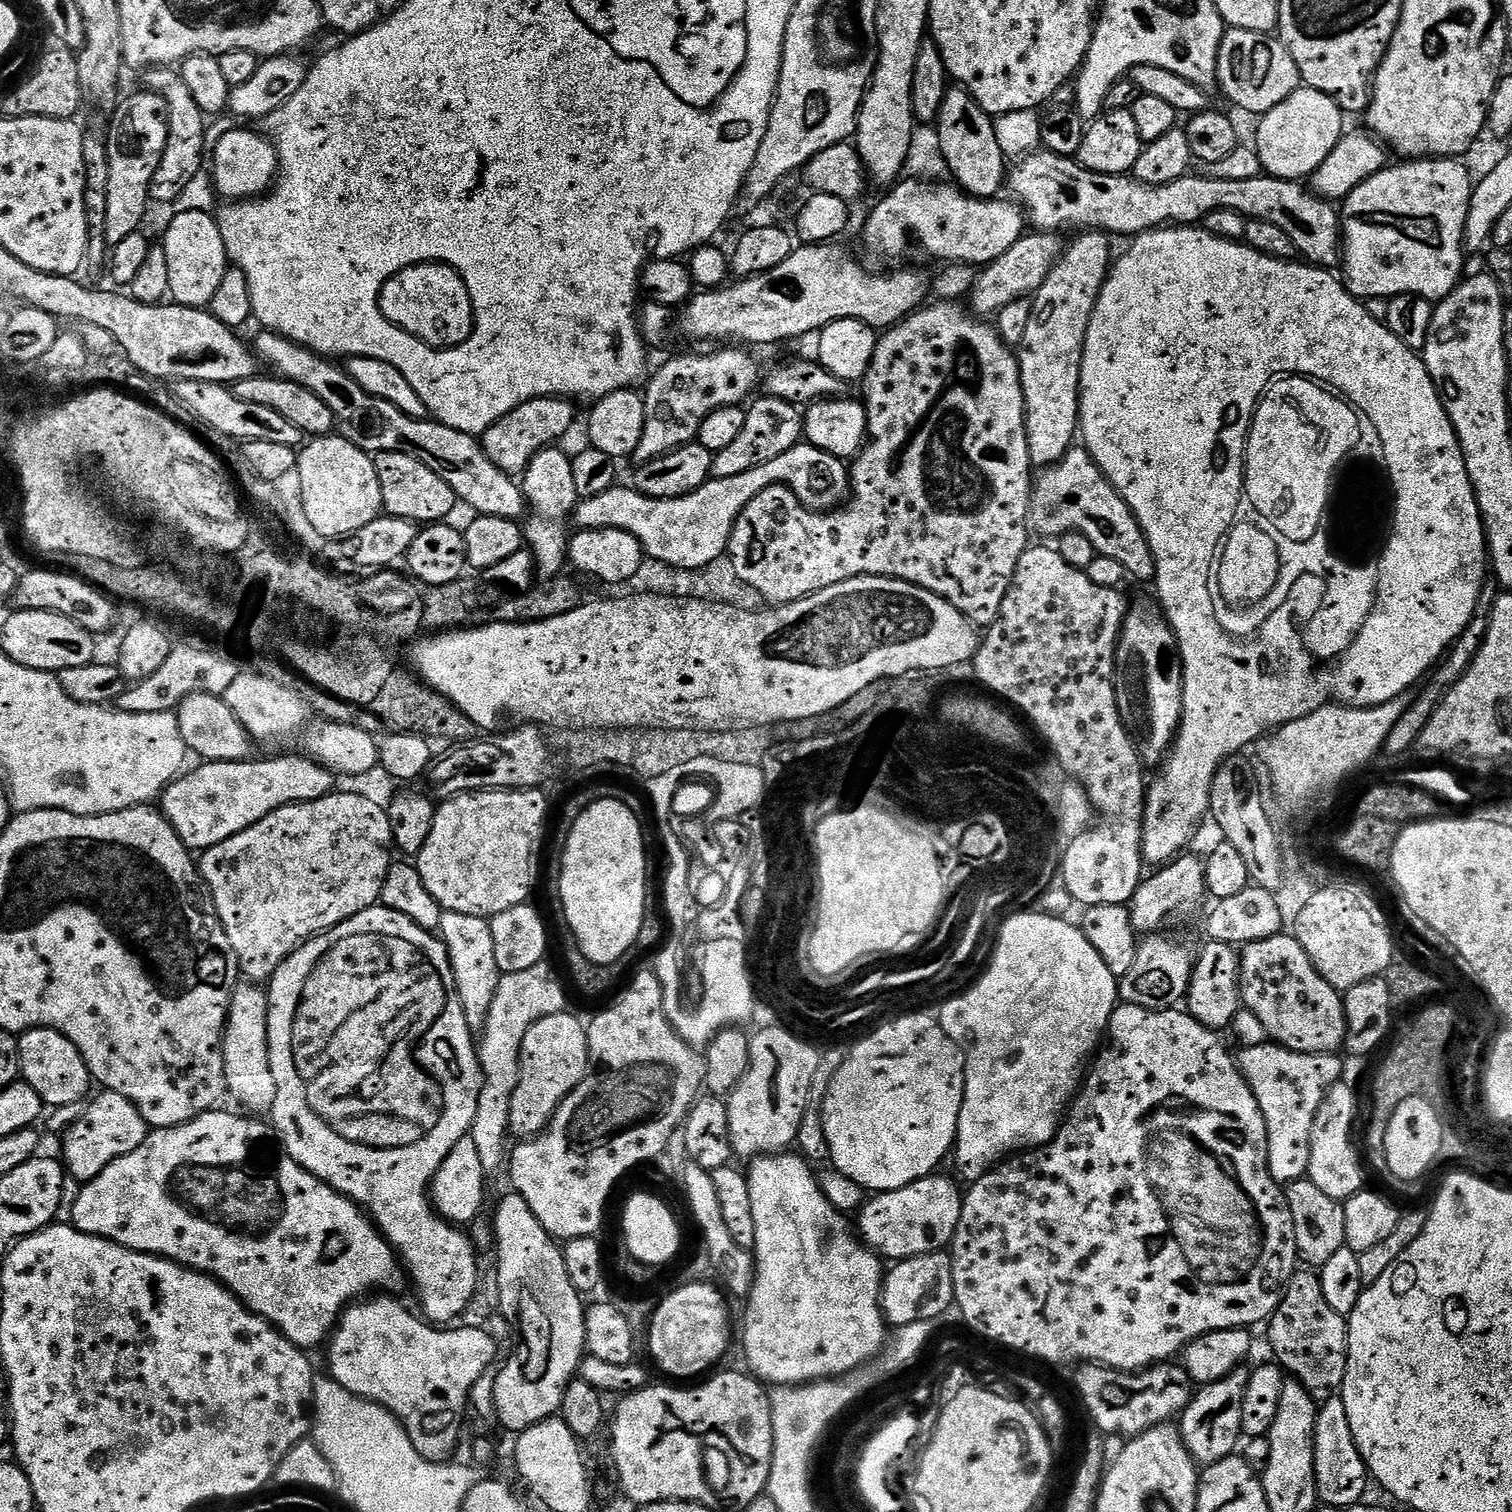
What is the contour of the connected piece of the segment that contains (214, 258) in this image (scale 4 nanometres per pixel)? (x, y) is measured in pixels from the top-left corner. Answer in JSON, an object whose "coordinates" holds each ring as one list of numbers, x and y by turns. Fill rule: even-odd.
{"coordinates":[[211,211,190,212,178,213,170,220,162,247,170,270,171,299,187,308,204,308,214,298,218,286,222,286,222,278,230,267,217,217]]}

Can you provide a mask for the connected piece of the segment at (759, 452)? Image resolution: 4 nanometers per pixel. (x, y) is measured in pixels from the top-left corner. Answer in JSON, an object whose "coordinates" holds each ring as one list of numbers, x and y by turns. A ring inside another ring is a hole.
{"coordinates":[[761,396,761,400,751,401,752,408,747,409,748,417,738,438,734,438,734,442,730,442,726,450,713,455,712,476,715,479,734,478,738,474,746,474,746,470,754,470,754,466,762,466,762,462,770,462,770,458,778,458,778,454,786,454,786,450,801,443,804,435,804,417,801,409,776,396]]}

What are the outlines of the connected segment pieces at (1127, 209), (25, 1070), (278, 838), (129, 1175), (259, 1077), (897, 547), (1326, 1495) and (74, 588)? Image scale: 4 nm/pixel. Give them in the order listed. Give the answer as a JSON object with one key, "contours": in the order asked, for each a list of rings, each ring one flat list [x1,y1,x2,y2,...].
{"contours":[[[1037,150,1017,164,1007,177,1007,187,1012,187,1011,195,1022,205,1031,227,1042,232,1076,228,1135,238,1153,228,1199,225,1214,210,1234,210,1248,220,1274,222,1286,230,1305,261,1332,270,1342,260,1342,216,1337,205,1294,180,1267,174,1233,180,1189,174,1169,184,1144,184,1130,174,1111,176,1083,168,1079,159,1047,150]],[[29,1028,19,1037,20,1074,23,1083,34,1086,38,1098,49,1109,79,1104,84,1100,88,1087,93,1087,92,1075,84,1061,84,1056,61,1032,52,1028]],[[339,790,333,791,331,794,327,796,323,796,322,798,318,798,317,800,307,800,305,804,287,804,286,806,282,806,278,810,274,810,267,816,266,818,262,818,256,823,254,826,250,826,246,830,242,830,238,834,234,834,230,838,226,838,226,842,218,842,218,846,214,846,213,848,207,849,203,853,204,856,199,857,198,860,198,871,208,889,212,894,212,901,214,902,214,906,217,908,217,916,221,919,222,926,225,927,226,935,230,938,230,945,233,946,234,954,237,955,238,962,240,963,240,971,246,977,249,976,249,981,252,982,268,982,271,981,272,975,276,973,278,970,278,966,289,956,292,951,301,944,304,944,306,941,312,939,314,936,319,936,321,932,327,932,328,929,333,928,334,926,338,926,342,922,346,922,350,918,354,918,354,914,358,914,362,910,366,910,367,908,373,907,379,901,380,895,382,894,382,886,386,882,386,874,390,870,390,866,394,862,394,845,392,842,392,831,390,830,390,818,388,817,388,813,386,811,385,805,382,803,375,804,374,801,371,800,368,796,359,796,356,792,339,792]],[[213,1110,211,1112,207,1112,198,1118,194,1118,190,1122,186,1122,182,1126,174,1126,173,1128,158,1128,149,1131,145,1141,142,1142,142,1146,138,1146,138,1150,134,1150,130,1154,126,1154,122,1158,118,1158,114,1162,110,1162,110,1166,106,1166,106,1170,102,1170,102,1174,98,1174,98,1178,87,1181,87,1183,81,1187,84,1189,81,1190,80,1197,75,1197,72,1205,72,1214,70,1217,71,1223,76,1229,78,1229,79,1232,85,1232,91,1236,101,1236,104,1240,112,1240,115,1244,121,1244,135,1252,145,1252,151,1256,162,1256,165,1260,174,1260,178,1264,183,1264,186,1268,193,1268,196,1272,208,1273,208,1275,214,1277,215,1280,219,1280,224,1287,230,1289,230,1291,243,1302,253,1316,261,1316,264,1320,267,1320,268,1323,271,1324,272,1327,277,1328,277,1330,282,1333,287,1340,290,1341,290,1343,296,1344,299,1348,305,1350,313,1350,312,1348,318,1347,323,1340,325,1343,325,1341,331,1337,344,1309,349,1307,349,1305,353,1302,359,1301,362,1294,372,1294,377,1290,392,1290,388,1288,394,1287,395,1284,399,1282,400,1272,402,1276,401,1261,397,1257,395,1248,393,1248,392,1245,380,1235,379,1228,377,1228,376,1225,372,1223,371,1219,365,1215,360,1205,355,1204,352,1200,348,1199,348,1197,343,1196,341,1192,335,1192,329,1184,323,1184,322,1181,314,1174,310,1174,298,1162,294,1162,294,1158,290,1158,290,1154,286,1149,284,1149,283,1144,280,1143,279,1139,277,1139,275,1135,269,1134,269,1136,267,1136,267,1132,270,1132,270,1128,267,1123,264,1123,265,1125,259,1124,259,1122,256,1121,259,1119,249,1118,247,1115,244,1115,245,1117,235,1116,232,1112,220,1111,221,1110]],[[237,987,228,1012,228,1027,224,1029,224,1061,228,1079,228,1096,236,1099,252,1114,267,1113,274,1102,276,1083,270,1070,268,1053,268,993,263,987]],[[954,300,932,303,921,307,900,323,892,325,876,341,874,358,862,381,862,403,868,412,868,434,860,455,850,464,850,499,847,503,831,514,811,512,806,506,802,506,802,502,798,502,798,498,789,488,773,486,762,490,758,498,751,500,736,520,732,531,730,557,738,577,758,590,769,605,793,604,796,600,813,596,815,592,838,586,838,582,846,582,851,576,893,576,896,580,917,584,948,600,950,606,954,606,967,620,972,621,977,629,984,630,995,624,1002,606,1002,598,1006,598,1006,590,1010,590,1014,570,1018,570,1018,558,1022,558,1022,554,1030,546,1028,511,1032,501,1034,465,1026,438,1020,361,1017,353,1005,344,995,327,989,321,987,324,984,320,975,320,963,308,963,303]],[[1328,1398,1319,1405,1316,1414,1316,1449,1314,1450,1316,1471,1316,1495,1321,1505,1346,1510,1365,1499,1364,1491,1370,1485,1370,1473,1362,1454,1354,1442,1350,1430,1350,1418,1346,1418,1346,1406,1339,1398]],[[36,568,33,572,24,572,16,584,14,593,15,607,17,609,29,608,30,610,50,610,78,622,90,633,104,632,116,620,117,605,100,589,86,580,81,580,75,574,67,571,51,572,48,568]]]}

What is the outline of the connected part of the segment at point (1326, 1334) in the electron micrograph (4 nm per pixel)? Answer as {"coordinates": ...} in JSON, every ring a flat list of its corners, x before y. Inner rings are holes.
{"coordinates":[[1297,1270,1292,1273,1288,1287,1279,1308,1267,1321,1268,1344,1272,1347,1275,1359,1285,1373,1291,1374,1300,1381,1313,1397,1328,1398,1343,1385,1346,1366,1348,1365,1348,1321,1345,1316,1330,1310,1330,1302,1326,1302,1326,1294,1322,1294,1322,1282,1319,1275,1312,1270]]}

